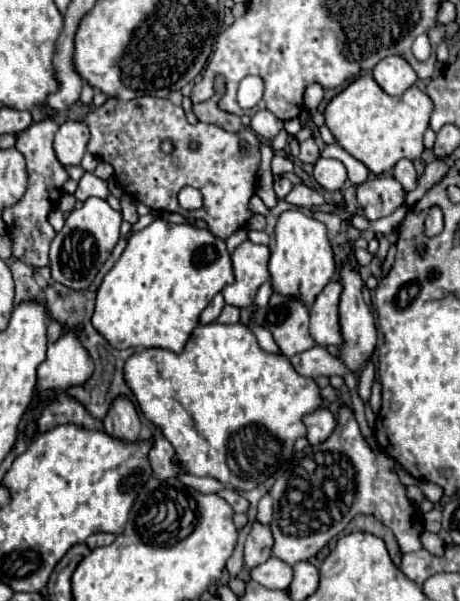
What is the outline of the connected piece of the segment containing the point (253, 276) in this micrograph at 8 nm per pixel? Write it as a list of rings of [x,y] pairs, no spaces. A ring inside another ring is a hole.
[[[243,242],[231,254],[235,282],[223,288],[225,304],[237,308],[249,308],[255,302],[255,294],[263,282],[269,280],[269,248],[253,242]]]

